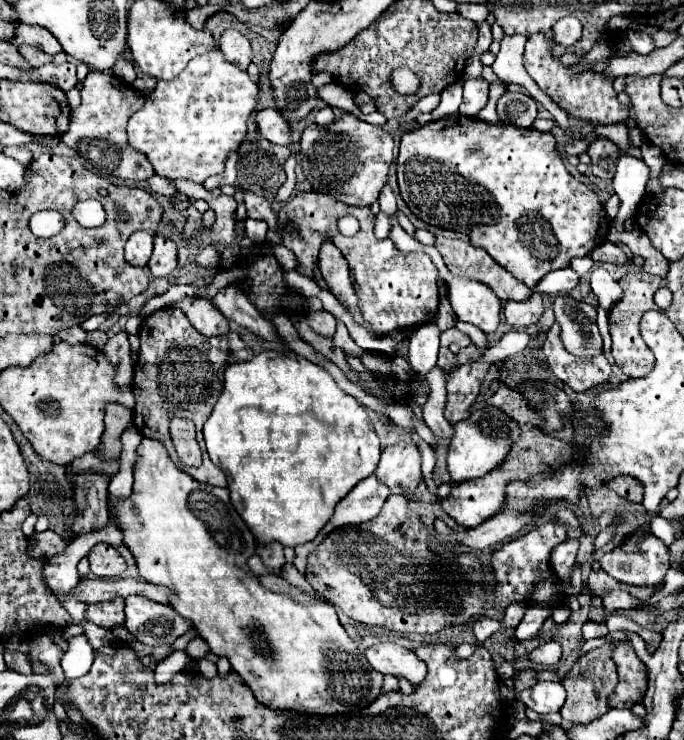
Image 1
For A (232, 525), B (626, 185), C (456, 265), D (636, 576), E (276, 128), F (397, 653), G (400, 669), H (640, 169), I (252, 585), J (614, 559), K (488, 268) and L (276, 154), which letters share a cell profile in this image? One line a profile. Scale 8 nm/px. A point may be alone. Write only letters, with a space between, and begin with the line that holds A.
A I
B H
C K
D J
E
F G
L

